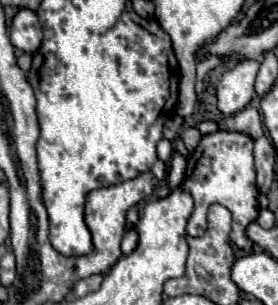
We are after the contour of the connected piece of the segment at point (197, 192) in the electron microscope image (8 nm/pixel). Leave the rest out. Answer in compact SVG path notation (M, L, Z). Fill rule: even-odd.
M215 131L215 133L205 135L197 145L197 153L193 151L187 161L187 173L183 179L183 187L195 199L195 211L187 225L197 223L197 203L221 203L233 213L231 241L239 249L251 251L253 241L245 235L245 229L259 215L259 203L257 203L259 191L255 187L253 139L249 135L231 133L231 131Z

